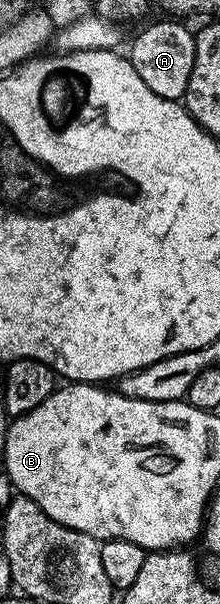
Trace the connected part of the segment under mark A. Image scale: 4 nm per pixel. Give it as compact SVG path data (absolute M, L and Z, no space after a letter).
M178 19L159 20L148 28L143 28L135 36L131 44L129 59L133 70L141 77L141 82L153 90L162 100L182 101L189 86L189 74L193 74L193 58L195 57L195 32L185 25L178 24Z

